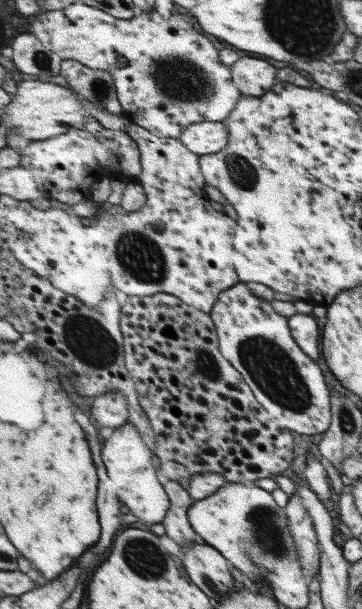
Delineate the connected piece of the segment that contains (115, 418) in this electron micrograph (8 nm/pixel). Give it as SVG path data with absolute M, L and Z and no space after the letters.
M113 391L97 396L88 409L89 417L96 427L117 428L129 420L130 402L123 391Z

